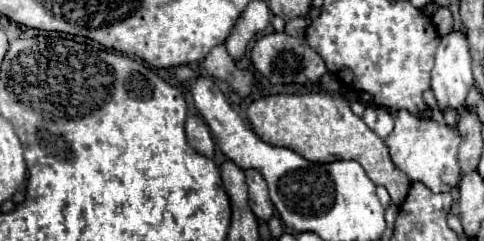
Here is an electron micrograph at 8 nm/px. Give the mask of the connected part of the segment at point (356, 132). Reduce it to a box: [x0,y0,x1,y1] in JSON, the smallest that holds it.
[248,92,410,206]

